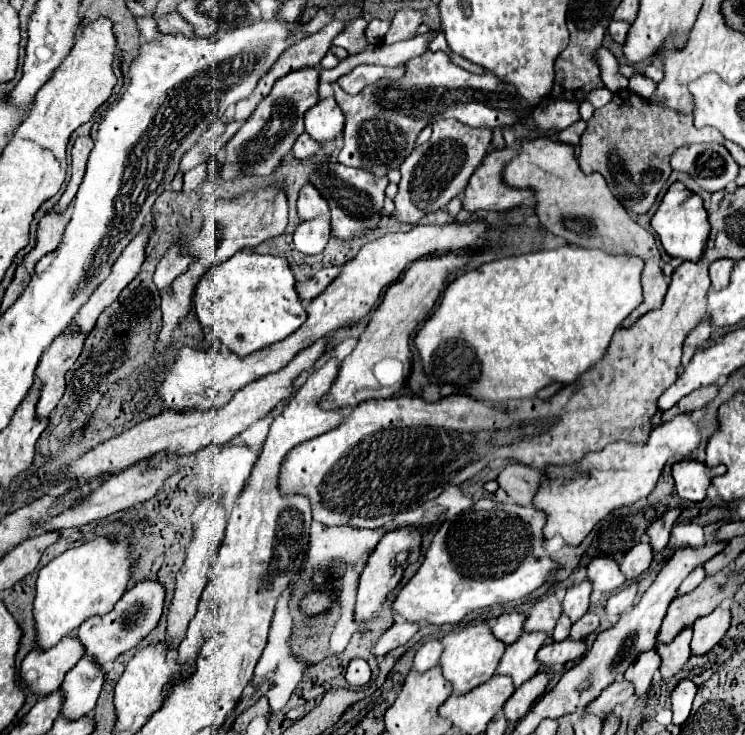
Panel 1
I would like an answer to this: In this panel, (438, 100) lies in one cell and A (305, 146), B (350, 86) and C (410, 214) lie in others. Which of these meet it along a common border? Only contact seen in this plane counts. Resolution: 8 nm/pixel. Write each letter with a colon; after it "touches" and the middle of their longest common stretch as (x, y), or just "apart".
A: apart
B: touches (371, 83)
C: touches (467, 124)

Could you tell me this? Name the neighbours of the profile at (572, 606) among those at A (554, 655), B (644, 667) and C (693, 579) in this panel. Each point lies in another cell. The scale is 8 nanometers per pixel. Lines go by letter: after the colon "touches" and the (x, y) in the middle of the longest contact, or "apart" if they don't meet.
A: apart
B: apart
C: apart

